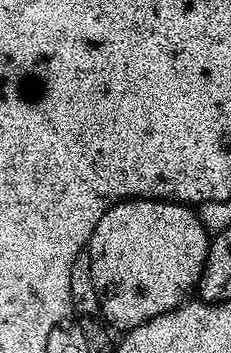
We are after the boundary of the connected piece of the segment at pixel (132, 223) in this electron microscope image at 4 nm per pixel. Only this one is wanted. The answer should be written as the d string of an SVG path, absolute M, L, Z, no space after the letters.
M130 198L128 202L120 202L115 204L103 216L103 220L99 220L99 224L95 224L95 232L91 236L87 247L87 253L91 259L91 280L95 280L95 288L101 295L101 312L100 317L104 319L110 327L121 330L120 332L128 332L133 330L139 324L143 324L147 320L151 320L155 316L159 316L168 310L174 310L177 306L182 305L186 301L188 294L194 293L196 284L201 279L203 272L203 264L207 260L207 252L209 251L210 231L205 229L205 225L201 222L201 215L192 205L182 204L179 202L170 202L160 198Z

